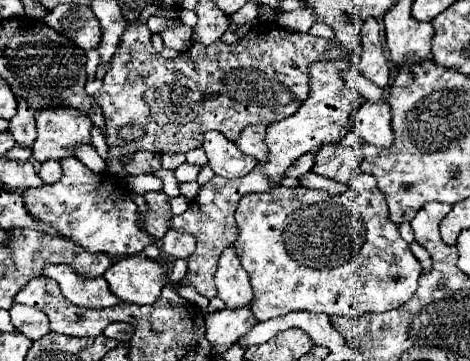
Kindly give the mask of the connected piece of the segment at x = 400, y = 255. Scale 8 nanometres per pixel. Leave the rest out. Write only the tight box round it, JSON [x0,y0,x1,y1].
[233,172,421,322]

